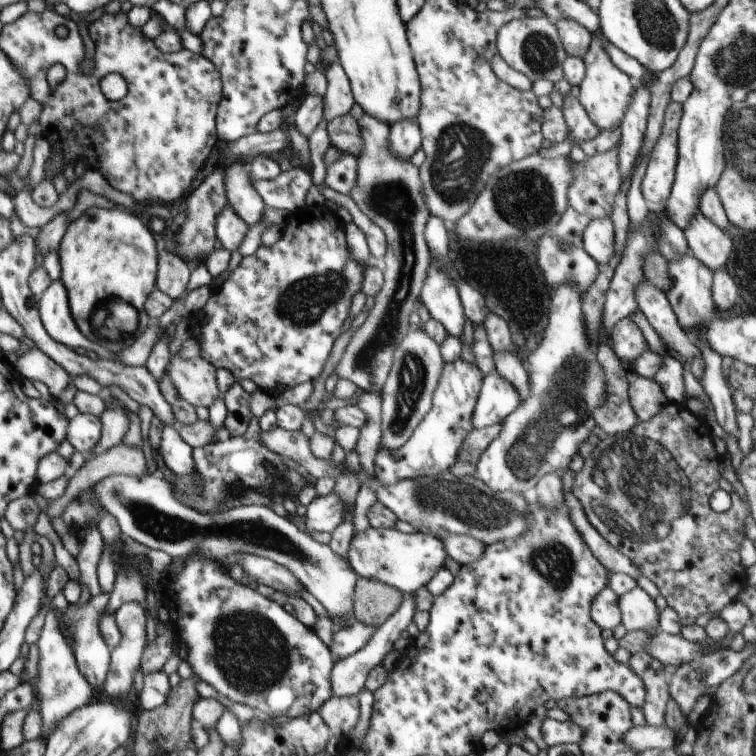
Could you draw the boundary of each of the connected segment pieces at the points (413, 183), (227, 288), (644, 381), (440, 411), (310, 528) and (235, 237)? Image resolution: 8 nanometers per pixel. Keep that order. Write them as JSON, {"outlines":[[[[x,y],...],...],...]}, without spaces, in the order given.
{"outlines":[[[[366,113],[358,122],[363,151],[357,158],[356,186],[348,195],[384,231],[387,251],[379,263],[383,271],[383,285],[375,296],[374,307],[369,310],[359,330],[353,332],[334,373],[340,379],[351,380],[363,391],[380,392],[392,368],[394,351],[412,328],[408,319],[410,313],[416,310],[414,302],[419,300],[428,274],[431,254],[425,239],[425,226],[431,214],[423,197],[419,168],[409,160],[397,159],[390,152],[387,141],[389,124]]],[[[305,204],[289,213],[280,240],[269,247],[261,244],[254,254],[245,256],[202,308],[200,337],[196,338],[200,356],[217,369],[231,370],[239,381],[250,378],[273,397],[320,376],[349,317],[352,297],[361,291],[365,270],[375,263],[359,263],[347,245],[338,217],[326,217],[322,210],[323,206]]],[[[636,375],[630,377],[629,399],[636,416],[642,422],[648,422],[670,401],[654,379]]],[[[462,359],[444,363],[433,394],[432,408],[418,424],[410,440],[395,451],[380,449],[376,453],[374,468],[378,482],[390,486],[404,479],[436,476],[441,472],[450,471],[456,464],[458,451],[464,439],[475,429],[472,417],[483,378],[476,364]]],[[[334,491],[325,496],[316,497],[307,506],[306,514],[303,516],[306,532],[331,534],[343,521],[346,512],[343,500],[337,497]]],[[[228,204],[215,219],[215,233],[222,246],[230,252],[239,250],[239,246],[248,232],[249,226]]]]}

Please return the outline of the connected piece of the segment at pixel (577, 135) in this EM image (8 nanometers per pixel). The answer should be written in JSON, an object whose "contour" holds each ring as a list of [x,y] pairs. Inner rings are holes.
{"contour":[[[571,95],[564,97],[562,110],[569,128],[568,137],[574,138],[576,142],[584,142],[584,140],[592,140],[600,134],[601,130],[591,121],[577,98]]]}

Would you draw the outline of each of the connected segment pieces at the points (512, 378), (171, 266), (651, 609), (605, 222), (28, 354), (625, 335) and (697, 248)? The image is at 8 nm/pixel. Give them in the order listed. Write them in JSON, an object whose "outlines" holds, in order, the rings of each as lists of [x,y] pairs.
{"outlines":[[[[494,351],[495,369],[502,378],[505,378],[520,393],[521,403],[529,397],[529,378],[516,351]]],[[[161,248],[159,258],[159,289],[176,301],[180,298],[190,278],[191,268],[187,262],[176,253]]],[[[641,587],[633,588],[619,598],[621,623],[628,631],[654,635],[660,631],[658,606]]],[[[594,219],[583,232],[586,252],[599,264],[606,264],[615,255],[615,228],[612,219]]],[[[24,347],[19,353],[16,368],[22,378],[44,382],[52,396],[56,398],[74,379],[67,370],[38,348]]],[[[630,317],[620,319],[610,333],[613,351],[620,360],[636,360],[649,349],[640,327]]],[[[702,213],[693,217],[684,234],[690,252],[700,264],[708,267],[713,274],[717,270],[724,270],[734,248],[729,234],[710,222]]]]}

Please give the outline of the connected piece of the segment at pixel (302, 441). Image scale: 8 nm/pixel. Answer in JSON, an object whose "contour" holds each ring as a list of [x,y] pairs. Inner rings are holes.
{"contour":[[[276,427],[270,432],[261,434],[261,443],[272,452],[297,462],[303,472],[311,474],[316,479],[330,476],[336,480],[345,469],[345,461],[342,465],[336,466],[330,459],[316,458],[311,451],[309,438],[301,430],[287,431]]]}

